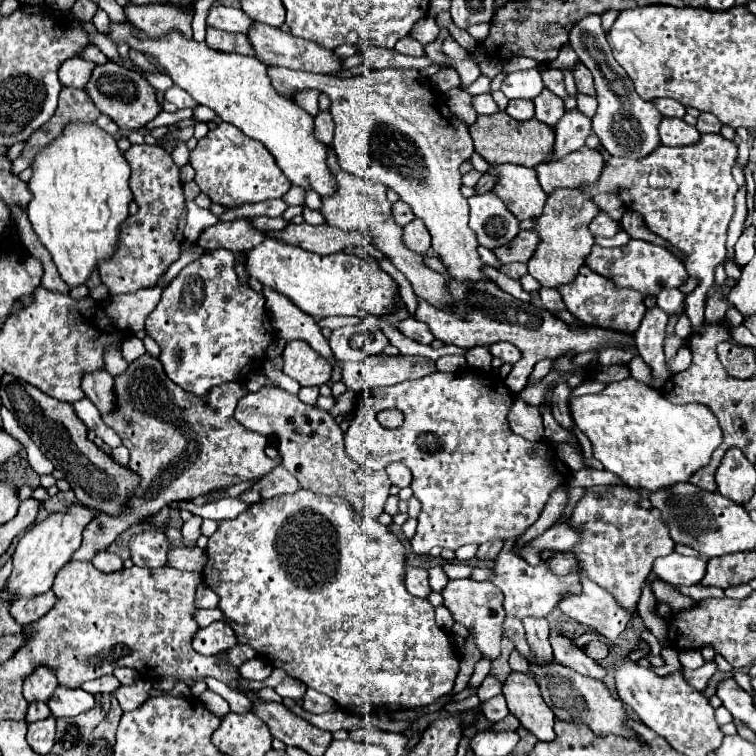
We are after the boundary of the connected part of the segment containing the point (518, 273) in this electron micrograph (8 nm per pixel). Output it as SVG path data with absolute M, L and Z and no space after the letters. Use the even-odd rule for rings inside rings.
M510 263L510 265L504 265L502 267L502 273L512 277L512 279L520 279L522 275L526 275L526 265L522 263Z

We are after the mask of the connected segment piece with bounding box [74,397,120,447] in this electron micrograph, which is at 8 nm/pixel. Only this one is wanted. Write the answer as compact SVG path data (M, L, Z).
M84 397L84 401L76 401L74 403L74 411L76 411L78 419L86 425L86 429L94 431L96 437L100 437L104 443L108 443L110 447L118 447L120 445L120 437L102 421L98 409L94 409L90 399Z

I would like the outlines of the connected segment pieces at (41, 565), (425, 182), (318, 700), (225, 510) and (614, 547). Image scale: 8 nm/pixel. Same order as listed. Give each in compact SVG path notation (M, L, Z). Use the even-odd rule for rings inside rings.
M70 503L66 511L48 515L44 521L32 525L26 535L18 541L18 547L14 551L14 567L12 575L6 583L6 587L20 597L34 597L40 593L46 593L52 589L52 581L56 573L70 561L72 553L82 543L82 531L84 527L94 519L94 511L80 503Z
M270 67L268 69L272 87L278 93L288 93L290 89L306 89L318 87L328 93L332 105L330 113L334 119L334 153L338 157L338 165L342 171L356 175L366 181L376 181L394 189L404 203L408 203L418 219L424 221L426 229L432 235L432 249L438 253L442 265L448 269L450 279L456 281L490 281L482 269L484 263L478 255L476 233L468 227L468 201L460 193L462 173L460 165L468 161L474 153L472 137L468 133L468 125L448 109L444 97L428 77L422 77L418 69L380 69L368 71L356 77L326 77L302 71L290 71L286 67Z
M308 689L304 695L304 709L308 713L326 713L326 711L334 711L336 705L334 705L334 701L330 701L330 697L326 697L314 689Z
M226 497L226 499L218 499L218 501L212 501L212 503L206 503L202 507L194 505L192 501L184 501L184 503L178 503L178 509L186 509L190 511L192 515L198 515L202 519L214 519L214 521L222 521L222 519L234 519L236 515L240 515L242 511L248 511L252 505L242 501L242 499L232 499L232 497Z
M626 485L588 487L568 521L570 527L580 533L580 541L570 549L580 571L586 573L590 581L610 591L626 609L636 611L640 589L652 571L652 563L674 551L668 525L660 511L652 507L650 497Z

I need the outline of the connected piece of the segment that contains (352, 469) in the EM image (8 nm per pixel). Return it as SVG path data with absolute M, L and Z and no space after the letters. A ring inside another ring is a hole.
M262 387L256 393L248 393L238 401L234 419L248 431L262 435L276 435L282 453L282 465L300 481L302 489L310 489L316 495L346 499L352 509L370 519L378 519L384 503L390 495L390 479L384 471L368 471L350 461L344 451L344 435L328 411L320 411L314 405L304 405L296 395L278 387Z

